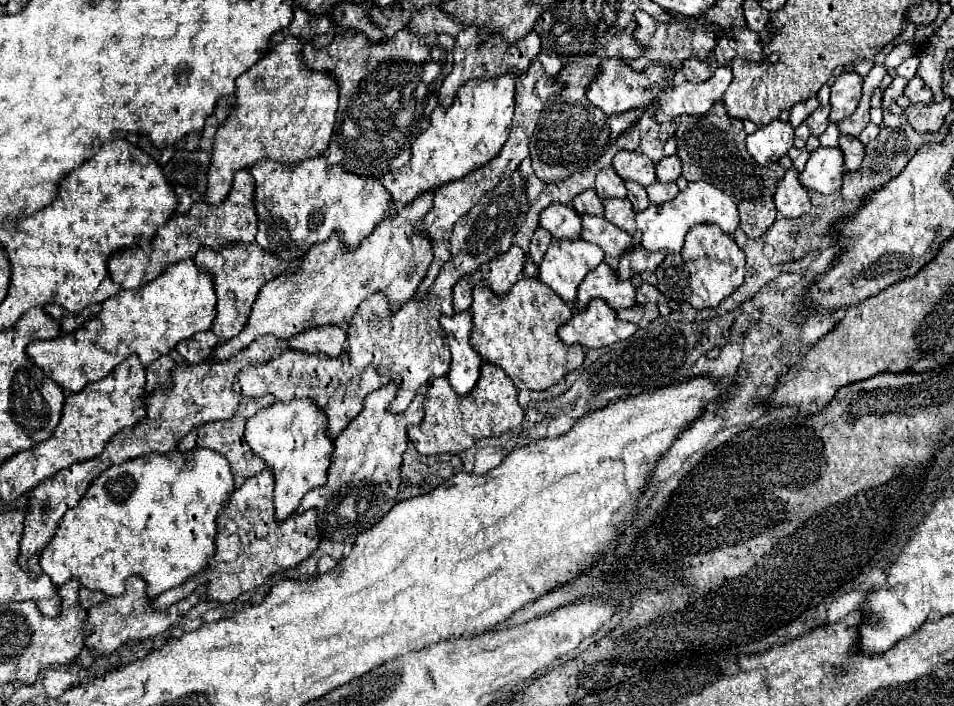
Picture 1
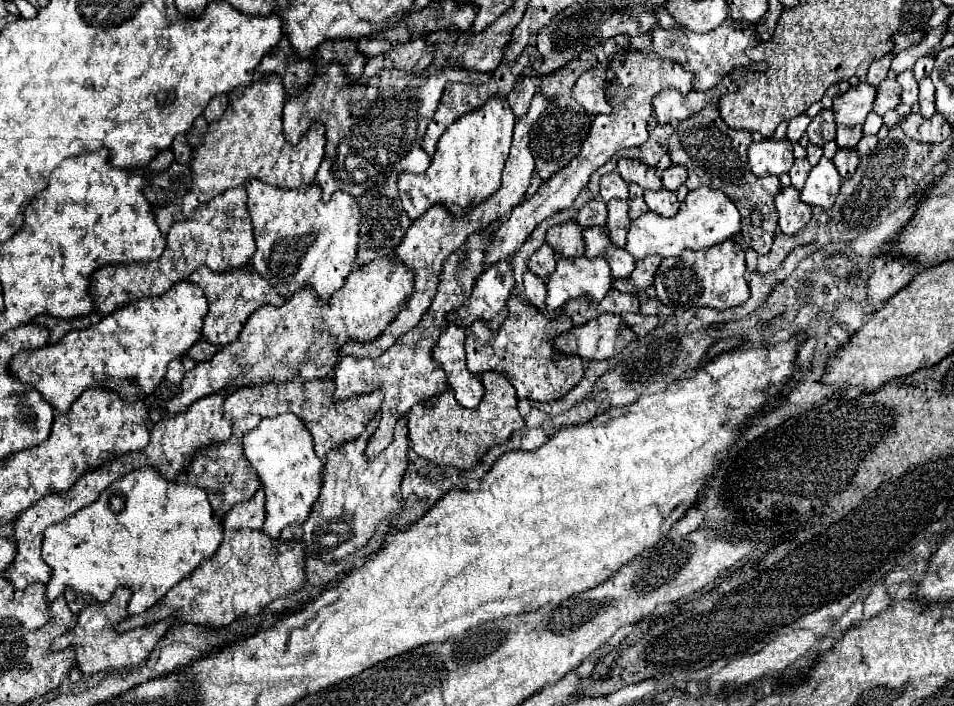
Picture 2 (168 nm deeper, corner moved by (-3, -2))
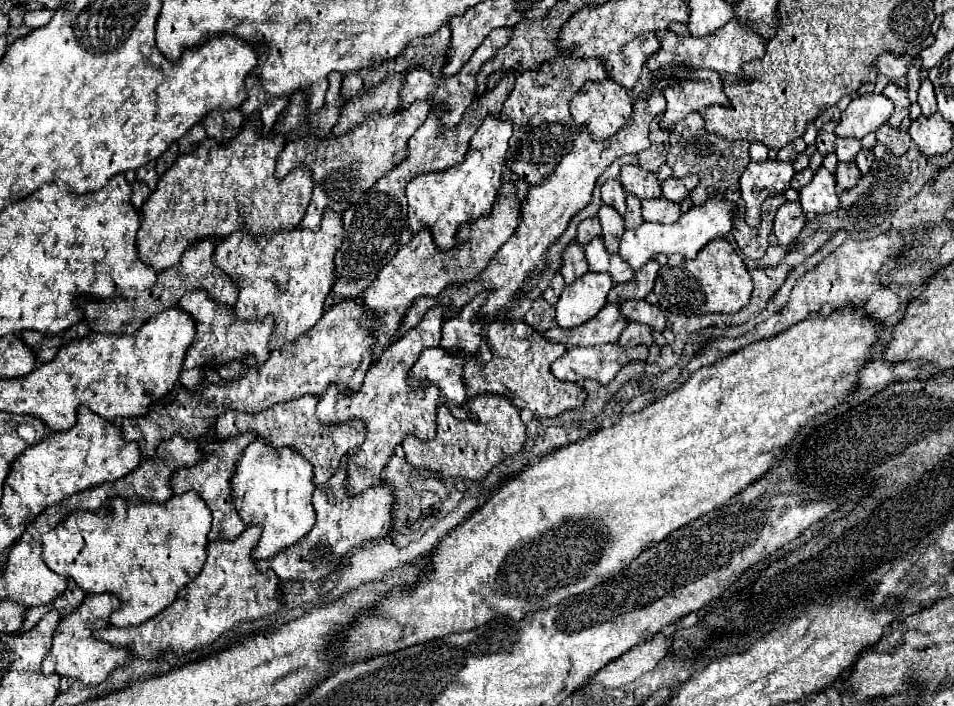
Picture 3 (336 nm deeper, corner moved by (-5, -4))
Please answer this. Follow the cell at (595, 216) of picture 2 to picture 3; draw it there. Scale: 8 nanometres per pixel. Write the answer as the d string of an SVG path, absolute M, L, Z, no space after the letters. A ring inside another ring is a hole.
M597 216L587 218L587 220L583 220L583 222L579 224L579 228L577 228L577 242L585 246L585 244L589 244L595 236L601 236L601 224L599 224Z

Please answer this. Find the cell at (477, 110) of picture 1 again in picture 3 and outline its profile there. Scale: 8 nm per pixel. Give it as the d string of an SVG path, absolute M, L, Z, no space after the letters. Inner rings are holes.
M487 114L481 128L473 134L465 160L443 172L423 174L407 184L409 200L409 230L417 234L421 228L429 226L433 240L441 250L449 250L457 244L455 234L463 222L473 222L491 212L497 190L501 186L501 174L505 166L505 154L511 138L511 122Z

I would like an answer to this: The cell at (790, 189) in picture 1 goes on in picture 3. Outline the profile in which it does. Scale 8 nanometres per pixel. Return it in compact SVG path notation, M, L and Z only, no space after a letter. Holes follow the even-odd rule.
M785 202L775 214L773 234L779 244L791 244L805 224L807 224L807 216L801 210L801 204L799 202Z

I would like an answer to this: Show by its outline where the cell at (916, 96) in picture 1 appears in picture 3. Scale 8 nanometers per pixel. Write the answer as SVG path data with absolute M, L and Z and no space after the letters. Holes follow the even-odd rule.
M923 80L921 88L919 88L919 106L923 110L923 116L931 116L937 112L937 104L935 104L935 92L933 92L933 84L929 80Z

